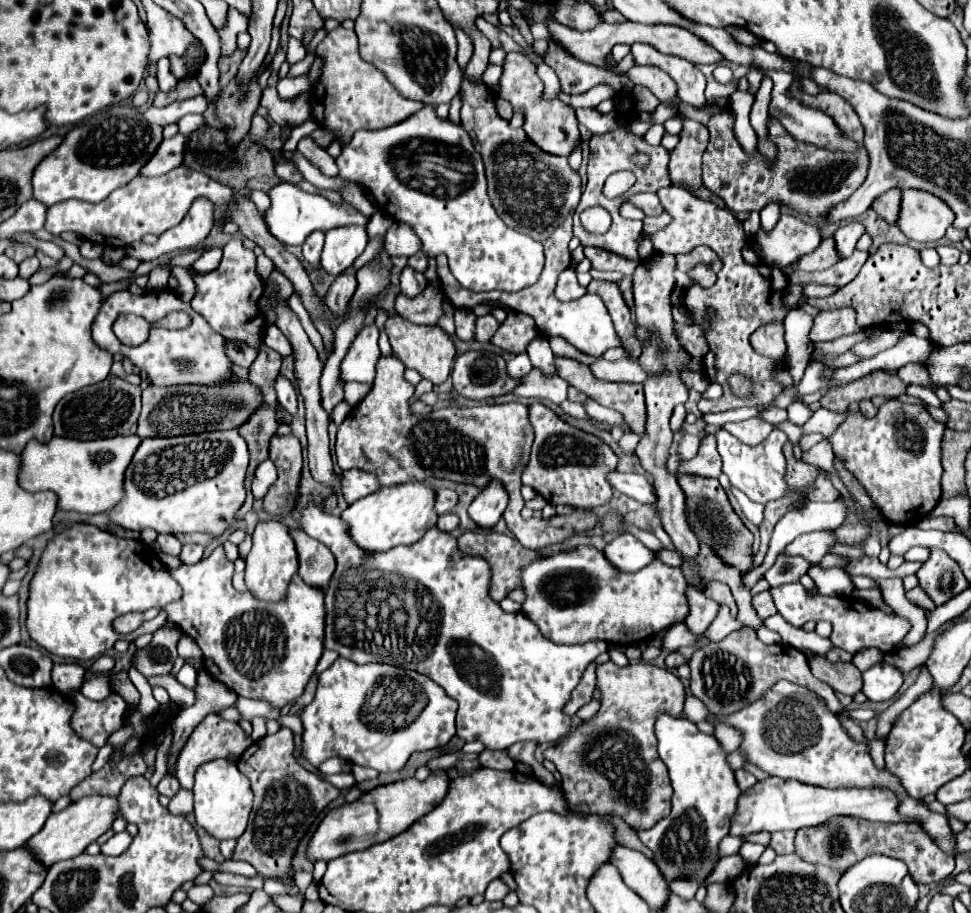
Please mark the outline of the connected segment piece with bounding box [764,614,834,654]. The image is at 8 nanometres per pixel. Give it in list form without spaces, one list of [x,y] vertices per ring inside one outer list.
[[[774,614],[764,620],[764,626],[778,632],[782,636],[782,642],[788,646],[794,646],[802,652],[814,652],[814,654],[826,654],[834,648],[830,638],[820,638],[816,632],[806,632],[802,628],[796,628],[788,624],[780,614]]]

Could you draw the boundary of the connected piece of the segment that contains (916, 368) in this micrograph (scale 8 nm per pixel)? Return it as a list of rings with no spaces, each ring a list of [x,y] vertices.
[[[906,364],[906,366],[902,366],[898,370],[898,376],[908,386],[910,384],[916,384],[916,386],[924,386],[924,388],[930,388],[932,390],[932,380],[930,380],[928,368],[924,364]]]

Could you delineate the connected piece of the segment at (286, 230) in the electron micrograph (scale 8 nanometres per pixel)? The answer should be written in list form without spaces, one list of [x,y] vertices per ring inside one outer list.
[[[288,182],[272,188],[268,192],[268,196],[272,200],[272,206],[266,212],[266,224],[268,224],[270,232],[284,244],[304,244],[304,240],[316,230],[328,232],[328,230],[334,230],[340,226],[352,226],[352,224],[366,226],[366,222],[368,222],[368,218],[364,218],[364,214],[360,214],[354,206],[350,206],[346,202],[334,204],[334,202],[326,200],[324,196],[302,192],[300,188],[296,188],[294,184],[288,184]]]

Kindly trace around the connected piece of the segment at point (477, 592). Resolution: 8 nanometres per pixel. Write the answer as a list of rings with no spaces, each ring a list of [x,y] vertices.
[[[308,506],[302,514],[302,528],[308,536],[320,540],[322,544],[326,544],[330,548],[330,552],[336,556],[336,572],[328,584],[326,590],[326,638],[324,638],[324,648],[338,652],[342,658],[354,660],[356,664],[368,664],[368,662],[382,662],[382,664],[392,664],[392,666],[400,666],[406,670],[416,670],[424,676],[428,676],[430,680],[434,680],[436,684],[440,684],[450,698],[454,698],[458,702],[458,716],[456,716],[456,726],[458,726],[458,736],[464,738],[466,742],[472,740],[480,740],[486,748],[490,750],[504,750],[510,748],[512,744],[526,742],[526,740],[534,740],[538,744],[542,742],[560,742],[568,730],[570,730],[570,718],[562,712],[562,706],[568,702],[572,690],[576,688],[584,668],[596,660],[602,652],[608,650],[608,644],[604,644],[604,640],[590,640],[588,644],[554,644],[552,640],[544,638],[542,632],[536,628],[536,624],[532,624],[532,620],[528,620],[528,616],[524,616],[524,612],[518,614],[508,614],[500,608],[498,602],[494,602],[492,598],[488,598],[488,576],[490,576],[490,568],[488,562],[482,556],[468,556],[466,552],[460,552],[458,542],[454,536],[440,532],[438,528],[430,528],[426,532],[426,536],[422,540],[418,540],[412,546],[396,546],[388,552],[364,552],[362,548],[358,548],[350,534],[348,534],[348,524],[342,518],[330,516],[322,510],[318,510],[316,506]]]

